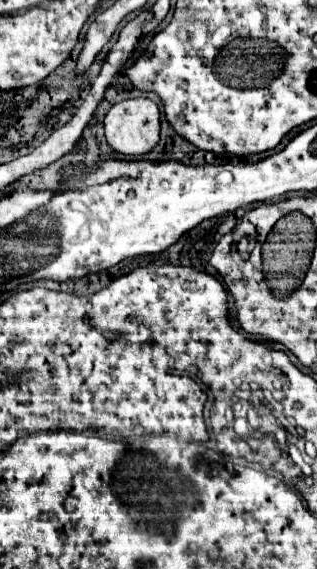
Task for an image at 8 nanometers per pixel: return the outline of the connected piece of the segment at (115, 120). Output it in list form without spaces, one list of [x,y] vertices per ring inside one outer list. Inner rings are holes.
[[[138,97],[131,100],[123,100],[119,104],[113,104],[111,110],[105,116],[105,138],[109,142],[109,146],[123,154],[123,156],[143,156],[147,152],[151,152],[157,142],[159,142],[159,106],[155,102],[151,102],[149,98]]]

